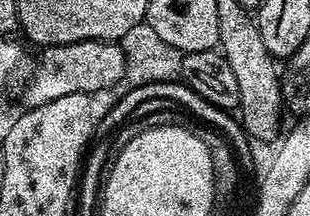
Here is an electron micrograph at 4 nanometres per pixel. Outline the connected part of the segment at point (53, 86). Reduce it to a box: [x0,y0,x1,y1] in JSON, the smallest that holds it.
[22,39,125,109]

